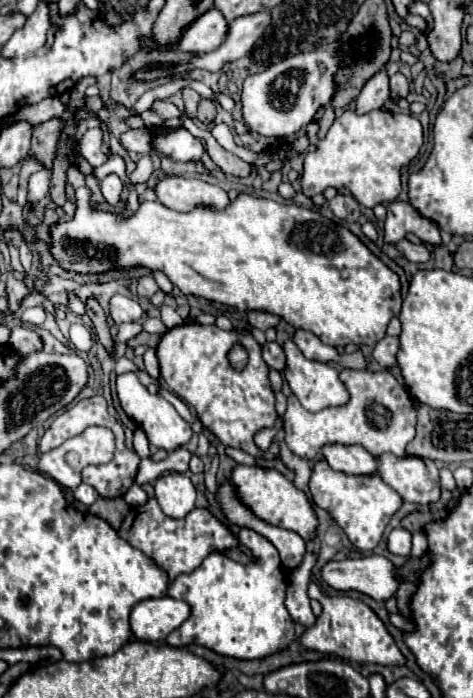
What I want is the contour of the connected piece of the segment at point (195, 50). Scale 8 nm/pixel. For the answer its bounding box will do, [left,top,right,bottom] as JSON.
[176,8,228,54]

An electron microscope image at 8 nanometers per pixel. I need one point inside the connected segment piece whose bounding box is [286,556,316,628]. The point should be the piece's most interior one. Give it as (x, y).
(297, 602)

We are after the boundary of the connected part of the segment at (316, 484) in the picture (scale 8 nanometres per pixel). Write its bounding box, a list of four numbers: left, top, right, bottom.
[308,460,402,552]

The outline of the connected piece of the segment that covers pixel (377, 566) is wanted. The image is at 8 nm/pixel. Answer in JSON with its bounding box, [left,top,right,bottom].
[322,554,398,602]

